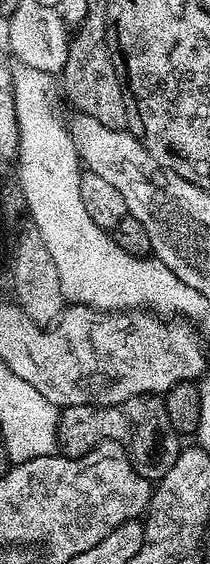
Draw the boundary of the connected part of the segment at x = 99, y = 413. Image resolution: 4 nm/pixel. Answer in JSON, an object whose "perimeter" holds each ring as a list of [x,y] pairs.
{"perimeter":[[[140,394],[110,406],[67,406],[58,413],[57,448],[64,457],[81,458],[87,452],[94,450],[101,442],[114,442],[123,447],[127,456],[132,460],[133,467],[143,477],[150,480],[162,478],[167,472],[167,468],[171,468],[171,464],[175,464],[175,460],[183,449],[183,442],[177,430],[171,428],[171,419],[167,417],[164,401],[152,394]]]}

